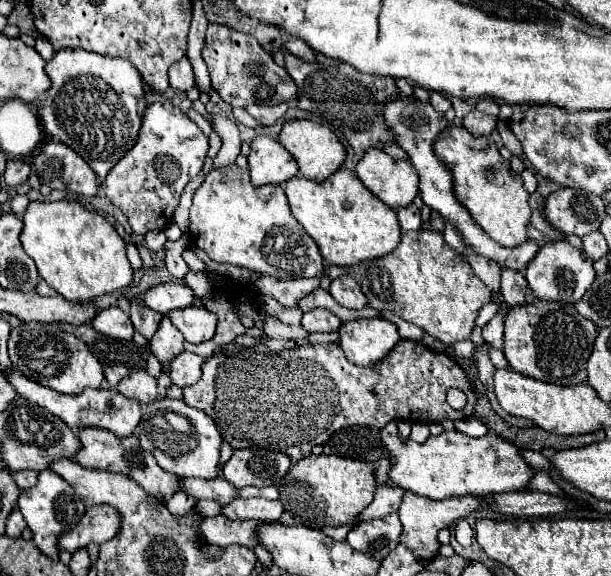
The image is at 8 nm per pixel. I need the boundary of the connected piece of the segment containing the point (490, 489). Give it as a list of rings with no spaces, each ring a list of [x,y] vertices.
[[[391,420],[381,430],[381,438],[393,456],[389,472],[391,482],[413,494],[427,496],[433,500],[463,494],[485,496],[509,490],[525,490],[535,476],[535,470],[525,462],[521,450],[491,432],[487,432],[483,438],[471,438],[453,430],[443,432],[439,436],[431,436],[425,444],[417,444],[413,440],[403,440],[397,434],[397,424]]]

